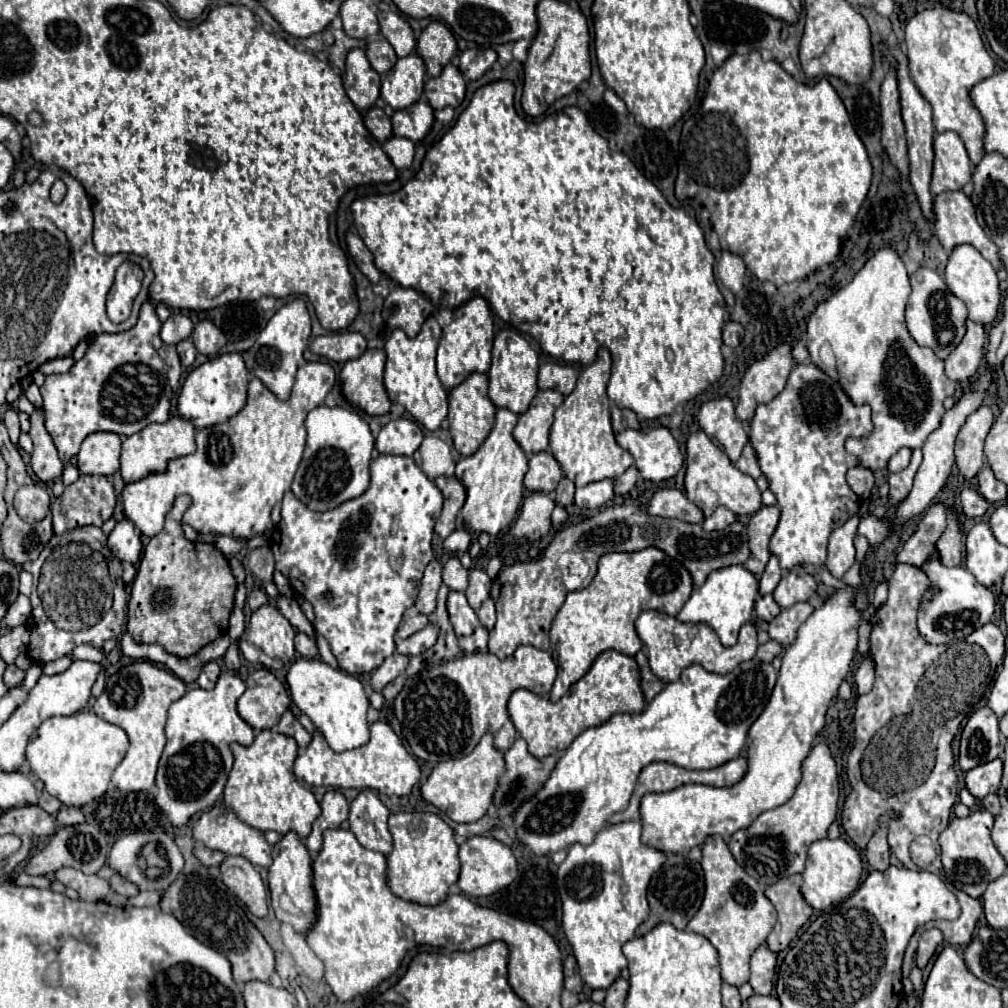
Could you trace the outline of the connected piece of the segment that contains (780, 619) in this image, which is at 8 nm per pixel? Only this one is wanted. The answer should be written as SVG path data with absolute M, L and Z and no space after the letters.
M797 602L793 608L785 608L777 618L769 622L769 636L777 640L783 646L789 646L795 636L799 626L813 614L813 604L811 602Z

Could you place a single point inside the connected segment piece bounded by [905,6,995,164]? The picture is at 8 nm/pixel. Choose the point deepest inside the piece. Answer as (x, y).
(946, 55)

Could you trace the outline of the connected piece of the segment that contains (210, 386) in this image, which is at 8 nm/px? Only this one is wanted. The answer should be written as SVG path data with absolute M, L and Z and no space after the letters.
M239 352L221 354L189 372L189 376L181 386L177 412L181 418L189 420L197 430L225 422L245 406L247 384L249 384L249 372L243 362L243 356Z

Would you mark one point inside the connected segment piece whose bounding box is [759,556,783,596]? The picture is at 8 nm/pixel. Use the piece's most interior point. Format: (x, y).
(772, 575)

